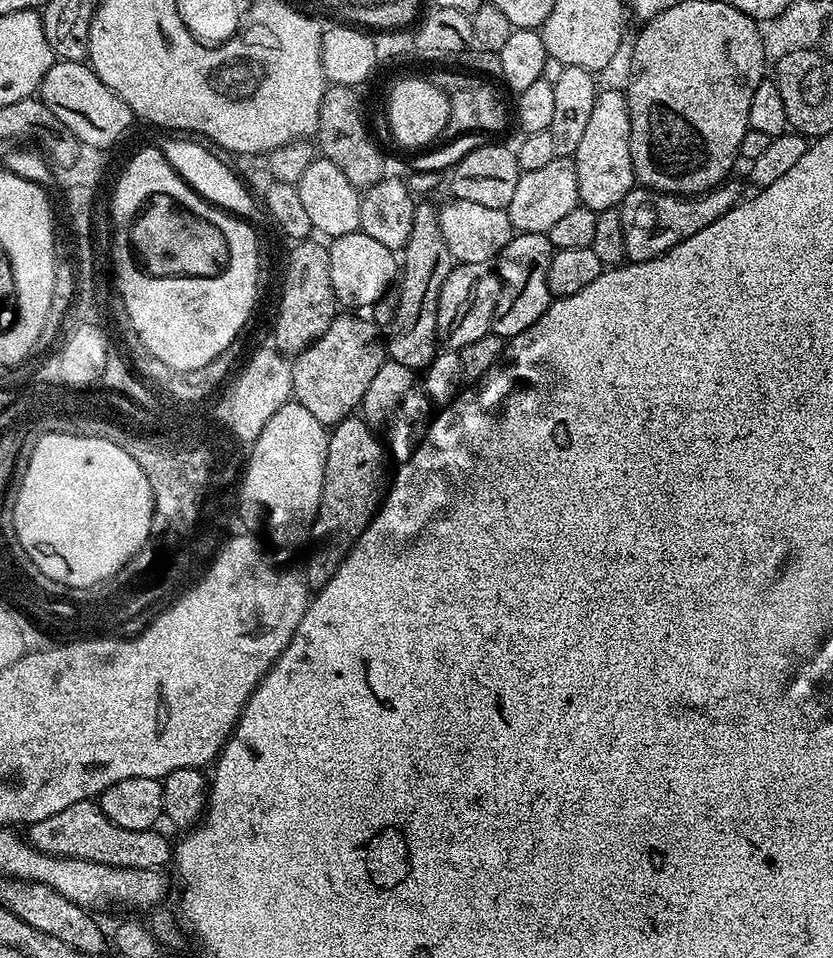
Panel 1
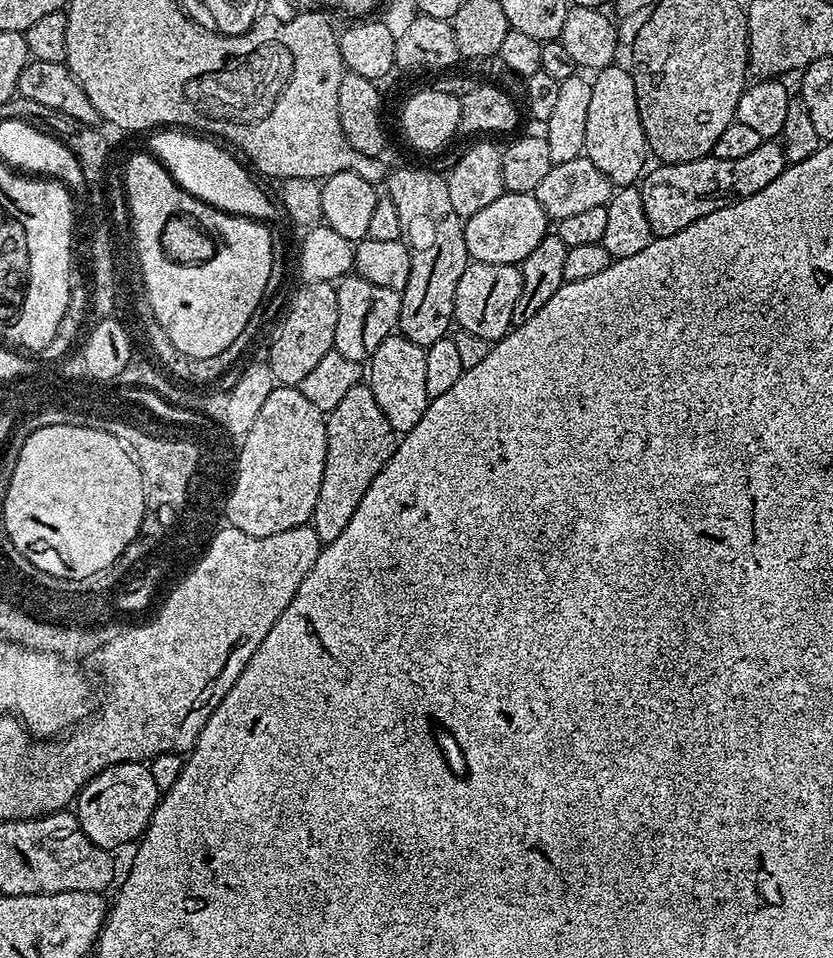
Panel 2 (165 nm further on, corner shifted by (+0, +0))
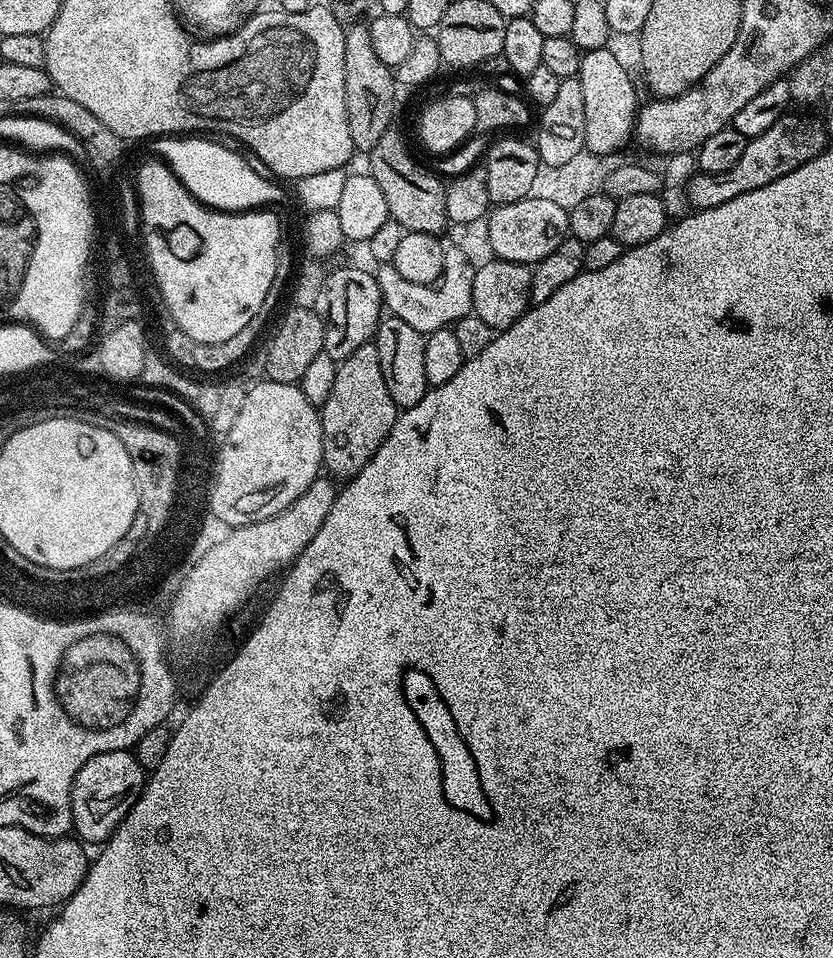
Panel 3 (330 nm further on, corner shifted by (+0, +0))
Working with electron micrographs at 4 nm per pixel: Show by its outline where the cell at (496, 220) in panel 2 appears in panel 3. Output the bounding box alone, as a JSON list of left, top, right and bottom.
[487,194,569,266]

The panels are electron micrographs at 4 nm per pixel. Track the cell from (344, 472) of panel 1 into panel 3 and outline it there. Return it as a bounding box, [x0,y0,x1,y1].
[318,343,398,482]

